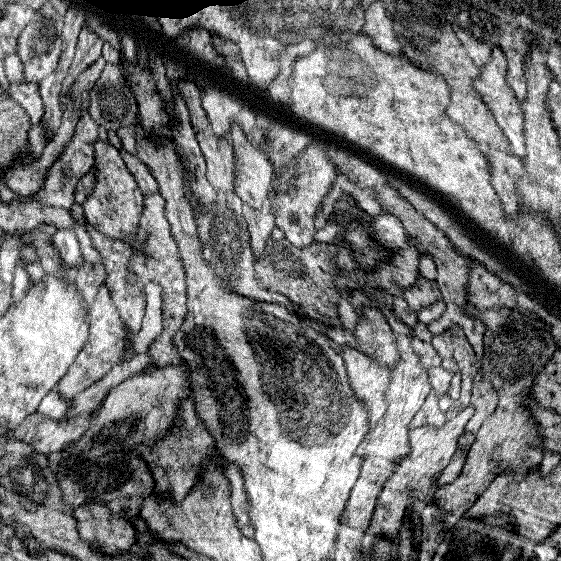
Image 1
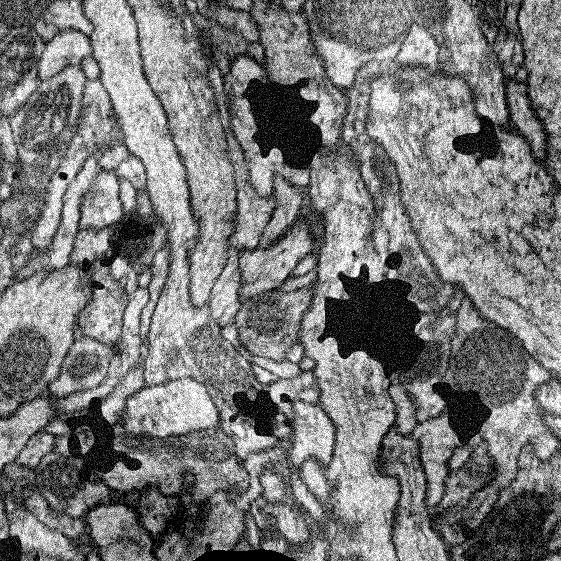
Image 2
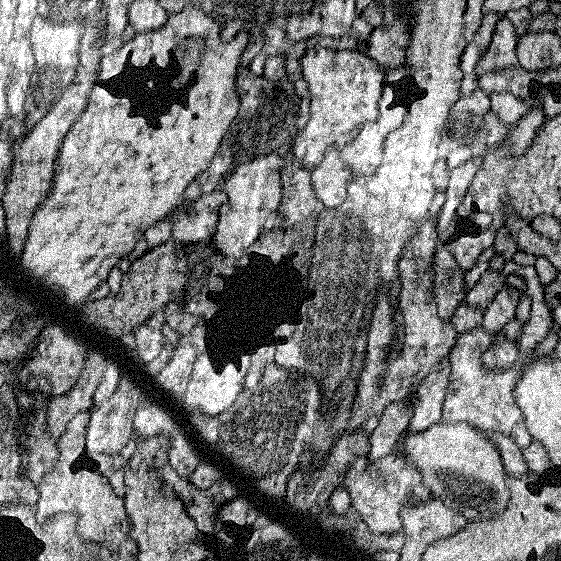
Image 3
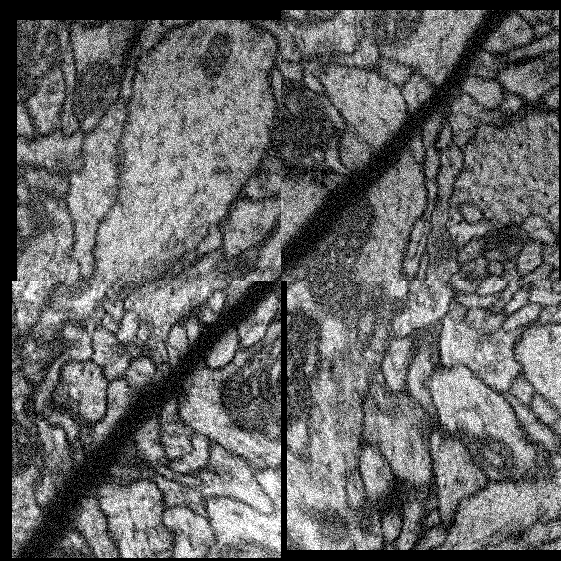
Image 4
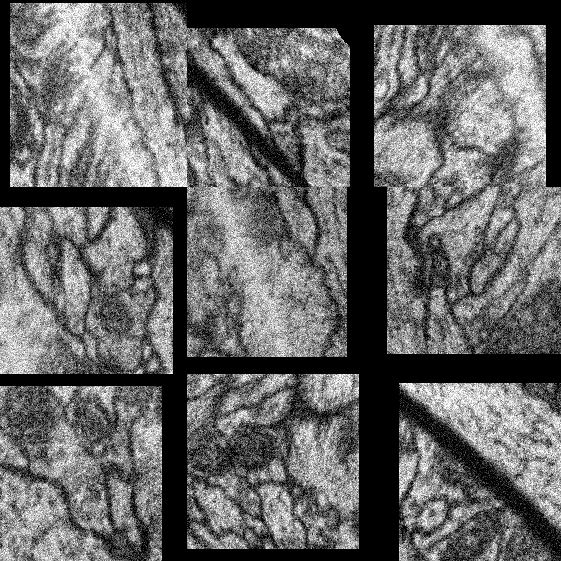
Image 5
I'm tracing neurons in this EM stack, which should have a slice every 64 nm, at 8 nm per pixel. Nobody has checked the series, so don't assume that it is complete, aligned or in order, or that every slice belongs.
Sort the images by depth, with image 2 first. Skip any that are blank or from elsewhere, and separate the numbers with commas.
2, 5, 1, 3, 4

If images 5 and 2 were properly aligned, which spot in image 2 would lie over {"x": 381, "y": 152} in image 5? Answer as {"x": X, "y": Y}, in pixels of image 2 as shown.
{"x": 27, "y": 318}

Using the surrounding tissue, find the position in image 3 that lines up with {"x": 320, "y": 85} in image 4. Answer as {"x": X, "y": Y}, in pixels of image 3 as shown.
{"x": 306, "y": 71}

